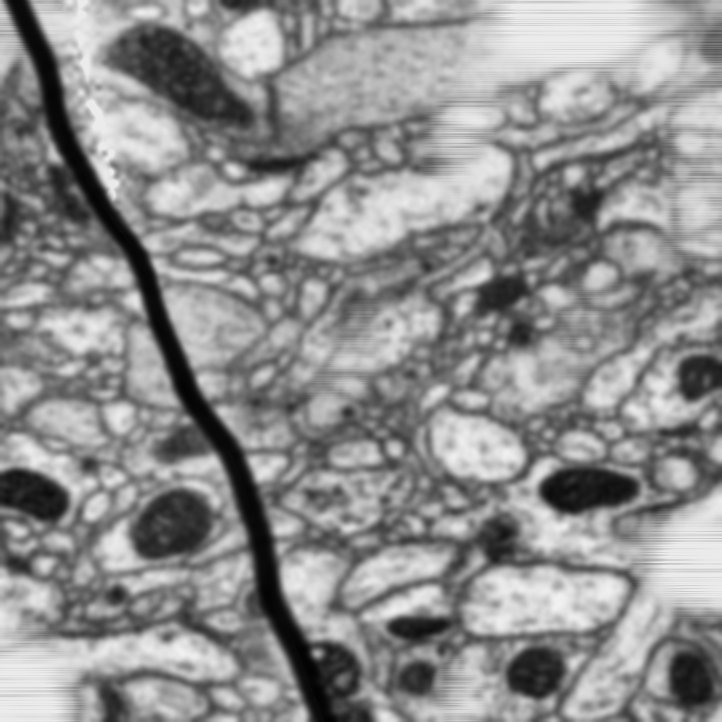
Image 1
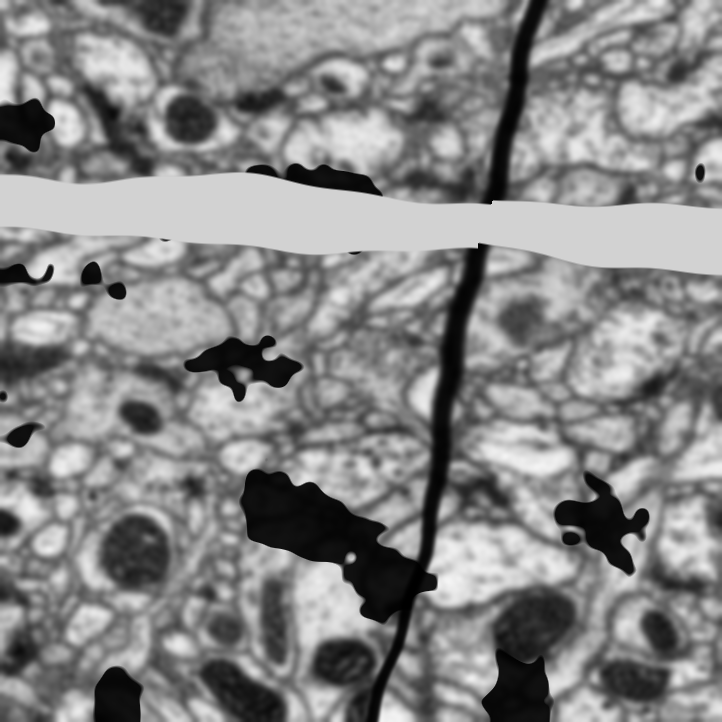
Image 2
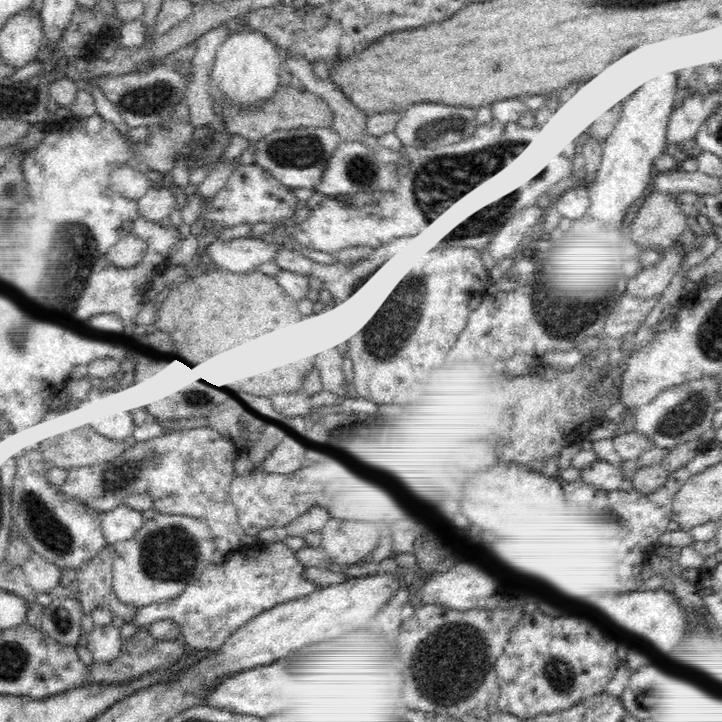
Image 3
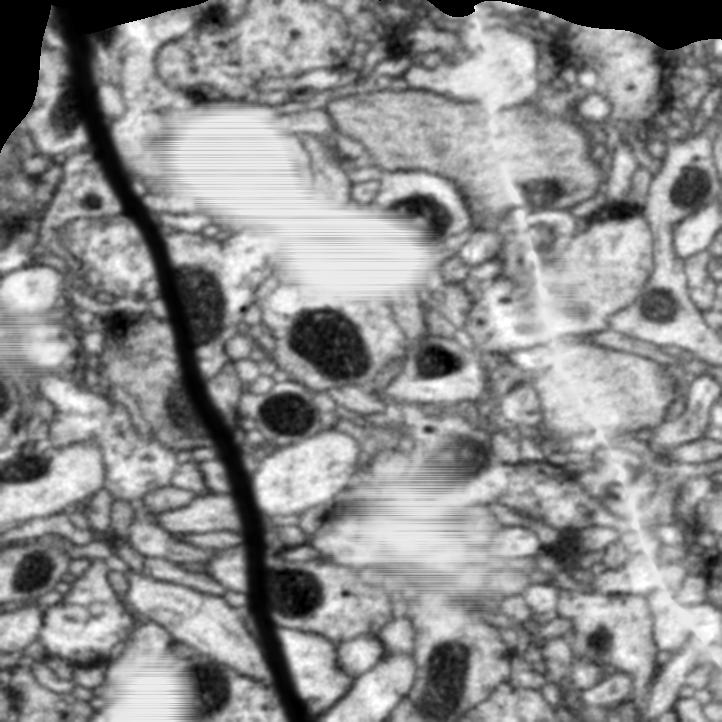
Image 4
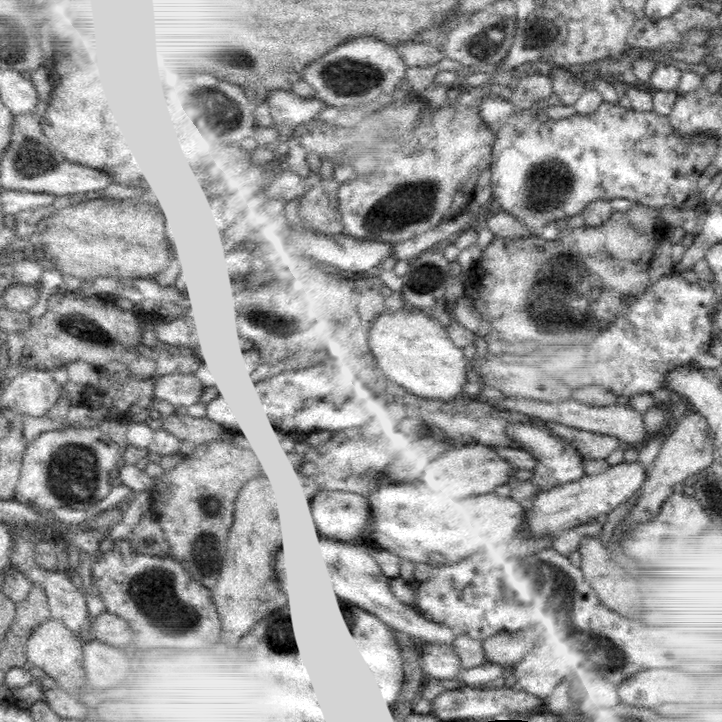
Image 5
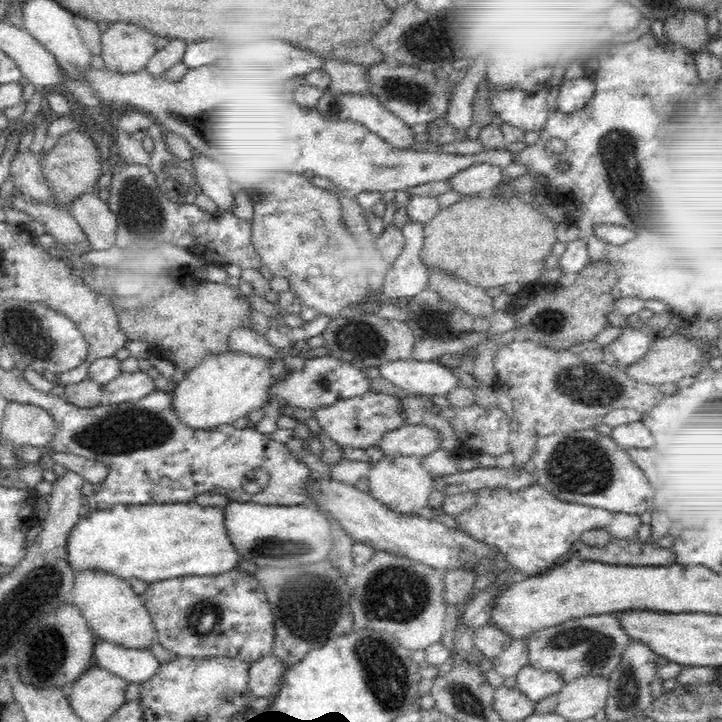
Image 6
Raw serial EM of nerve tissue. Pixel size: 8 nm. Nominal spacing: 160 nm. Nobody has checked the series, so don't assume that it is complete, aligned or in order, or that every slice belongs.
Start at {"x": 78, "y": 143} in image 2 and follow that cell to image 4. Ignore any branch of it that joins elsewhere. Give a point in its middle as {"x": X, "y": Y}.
{"x": 693, "y": 236}

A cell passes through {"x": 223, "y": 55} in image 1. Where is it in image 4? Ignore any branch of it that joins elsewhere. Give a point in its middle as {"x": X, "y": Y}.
{"x": 507, "y": 73}

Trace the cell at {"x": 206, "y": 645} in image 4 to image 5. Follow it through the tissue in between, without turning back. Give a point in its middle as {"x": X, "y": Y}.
{"x": 566, "y": 506}

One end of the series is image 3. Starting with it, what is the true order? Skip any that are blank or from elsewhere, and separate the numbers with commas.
3, 6, 1, 2, 5, 4

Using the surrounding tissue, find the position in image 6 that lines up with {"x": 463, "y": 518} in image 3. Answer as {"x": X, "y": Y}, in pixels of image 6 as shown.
{"x": 256, "y": 412}

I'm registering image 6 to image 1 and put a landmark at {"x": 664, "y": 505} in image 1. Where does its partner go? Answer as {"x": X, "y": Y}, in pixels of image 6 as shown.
{"x": 60, "y": 447}

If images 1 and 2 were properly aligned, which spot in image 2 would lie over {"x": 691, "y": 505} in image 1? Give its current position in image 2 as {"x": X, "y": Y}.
{"x": 654, "y": 464}

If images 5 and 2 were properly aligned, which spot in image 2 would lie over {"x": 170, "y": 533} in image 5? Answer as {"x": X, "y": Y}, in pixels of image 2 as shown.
{"x": 240, "y": 610}

